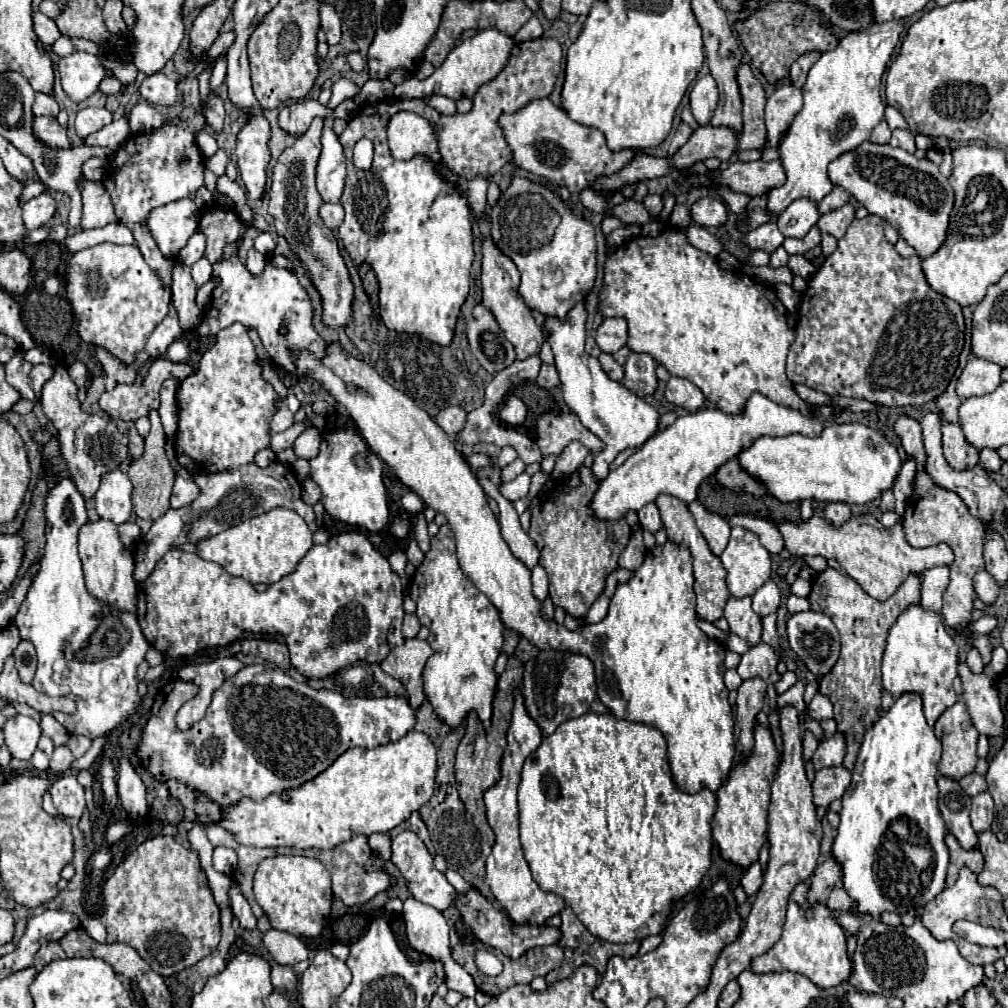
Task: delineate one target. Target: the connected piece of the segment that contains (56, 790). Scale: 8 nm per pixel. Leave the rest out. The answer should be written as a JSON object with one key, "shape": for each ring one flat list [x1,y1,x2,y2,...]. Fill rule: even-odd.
{"shape":[[64,774,60,778,54,778,50,786,50,794,56,810,64,818,78,820,82,816,82,810,86,806,84,788,78,784,74,774]]}

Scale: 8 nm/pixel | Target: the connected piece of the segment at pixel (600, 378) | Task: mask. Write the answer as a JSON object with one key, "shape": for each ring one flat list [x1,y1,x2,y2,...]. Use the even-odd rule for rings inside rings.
{"shape":[[580,302,568,312,566,322,560,322,556,318,546,320,546,330,548,330,546,340,550,342,556,358,564,402,590,432,594,432,602,442,606,442,604,452,594,456,594,464,590,468,598,480,604,480,608,476,608,464,616,458,618,452,622,452,624,448,638,448,656,434,660,416,650,404,632,394,620,382,610,380,606,372,600,368,600,362,584,352,584,338,586,338,584,324,586,324,586,310,584,302]]}

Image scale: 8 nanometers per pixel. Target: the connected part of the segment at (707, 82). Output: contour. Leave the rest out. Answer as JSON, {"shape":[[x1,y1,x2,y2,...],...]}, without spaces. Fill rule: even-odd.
{"shape":[[706,74,694,82,694,88,690,92,690,108,700,126,708,126,712,112,716,110,718,104,718,88,716,80]]}

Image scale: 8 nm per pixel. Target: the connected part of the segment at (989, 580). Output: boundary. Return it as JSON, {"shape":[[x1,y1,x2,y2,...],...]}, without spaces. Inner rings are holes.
{"shape":[[982,570,982,572,978,572,978,574,974,576,974,590,976,590,976,596,978,596,986,606,990,606,990,604,996,602,998,584,996,584,996,580,994,580,986,570]]}

